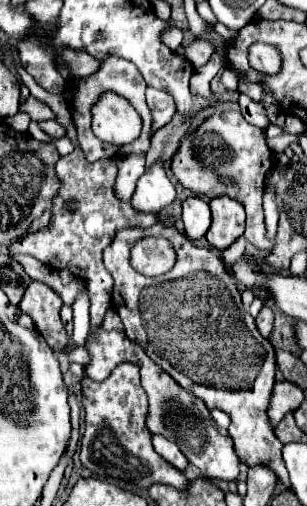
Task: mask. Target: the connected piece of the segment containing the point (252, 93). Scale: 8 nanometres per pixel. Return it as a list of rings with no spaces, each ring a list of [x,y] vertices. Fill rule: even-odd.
[[[239,83],[237,91],[247,95],[247,97],[251,97],[253,101],[261,101],[263,99],[263,89],[257,83]]]

